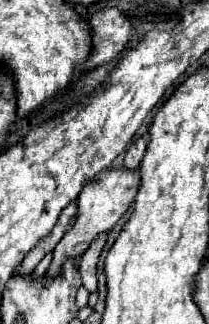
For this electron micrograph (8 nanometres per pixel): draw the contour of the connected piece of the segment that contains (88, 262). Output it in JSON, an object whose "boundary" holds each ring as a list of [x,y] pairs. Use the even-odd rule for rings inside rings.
{"boundary":[[[107,234],[103,236],[97,236],[93,242],[91,242],[91,248],[87,248],[87,252],[81,256],[79,260],[79,272],[81,272],[81,280],[83,280],[83,286],[89,290],[89,292],[95,292],[97,290],[97,260],[99,260],[99,254],[103,250],[107,242]]]}

